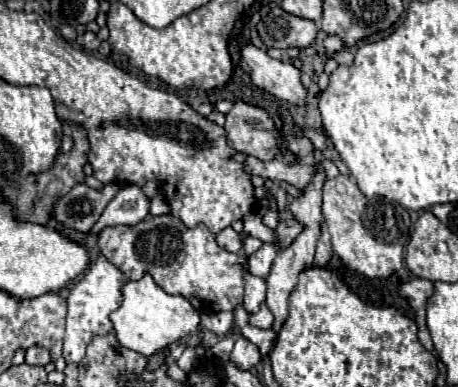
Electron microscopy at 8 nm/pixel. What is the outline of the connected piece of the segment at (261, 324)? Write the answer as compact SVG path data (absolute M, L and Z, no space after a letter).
M263 304L257 314L251 314L251 316L249 316L249 320L251 320L253 326L267 330L267 328L271 328L271 324L273 324L273 314L271 314L271 310Z

